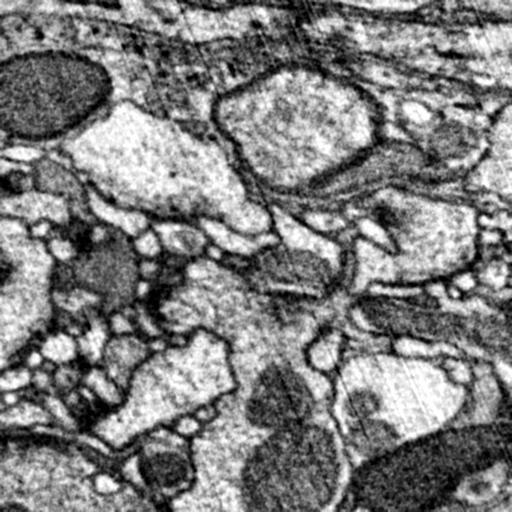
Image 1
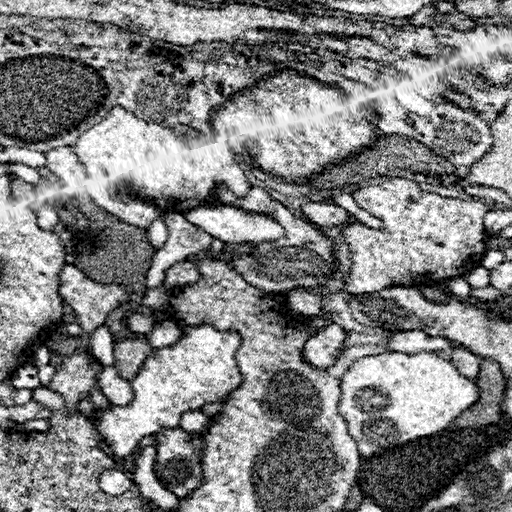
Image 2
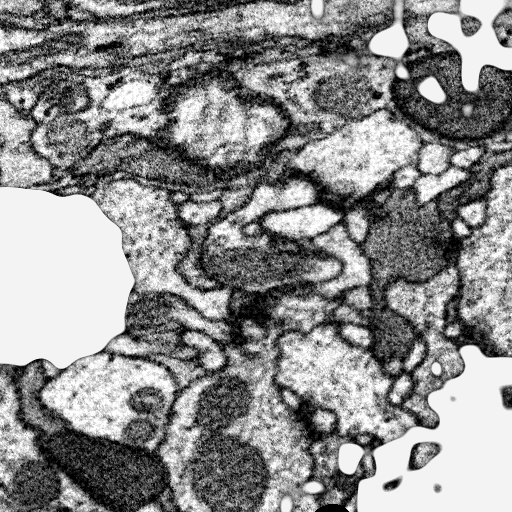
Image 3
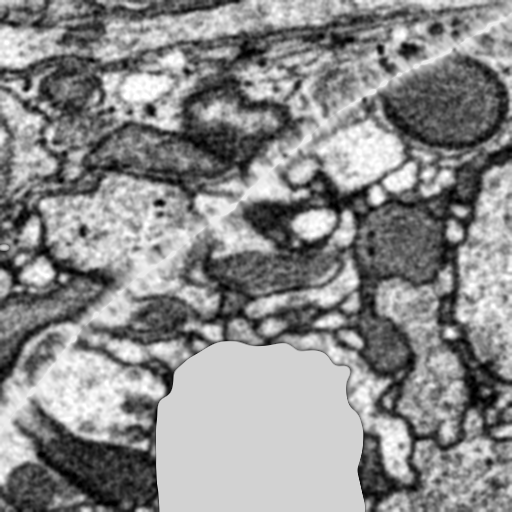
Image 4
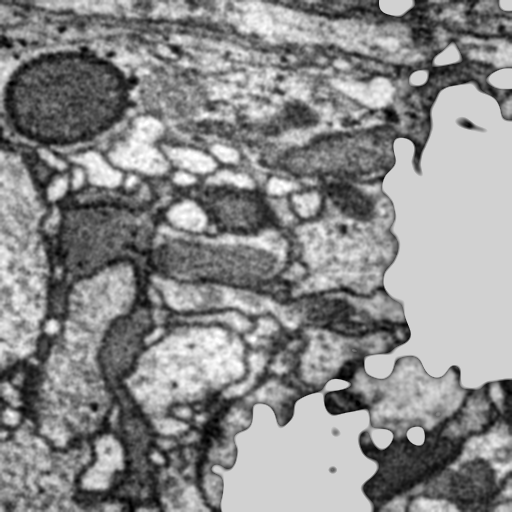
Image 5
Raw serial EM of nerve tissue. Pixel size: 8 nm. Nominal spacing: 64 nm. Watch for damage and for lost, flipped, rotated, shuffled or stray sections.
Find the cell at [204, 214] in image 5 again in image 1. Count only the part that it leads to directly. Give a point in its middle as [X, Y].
[227, 239]

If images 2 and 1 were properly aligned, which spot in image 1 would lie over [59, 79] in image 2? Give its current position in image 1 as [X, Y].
[67, 76]

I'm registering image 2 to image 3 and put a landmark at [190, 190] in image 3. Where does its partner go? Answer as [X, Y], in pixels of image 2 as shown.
[329, 187]

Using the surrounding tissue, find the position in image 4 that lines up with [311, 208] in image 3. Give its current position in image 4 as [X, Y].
[305, 213]

